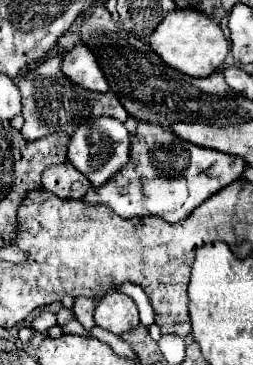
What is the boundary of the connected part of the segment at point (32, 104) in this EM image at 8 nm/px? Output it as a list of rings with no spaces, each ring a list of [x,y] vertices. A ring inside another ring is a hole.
[[[52,56],[18,80],[18,88],[22,92],[22,116],[26,120],[22,136],[26,140],[32,142],[54,132],[72,134],[78,124],[82,124],[86,118],[96,116],[112,116],[126,122],[128,114],[126,110],[122,110],[122,104],[118,102],[118,96],[114,92],[94,94],[90,90],[82,90],[82,86],[74,86],[74,82],[66,82],[66,76],[60,70],[60,62],[60,56]]]

